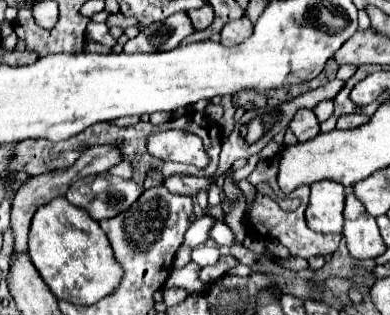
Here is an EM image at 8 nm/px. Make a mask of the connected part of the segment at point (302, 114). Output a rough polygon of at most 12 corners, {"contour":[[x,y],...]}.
{"contour":[[297,110],[289,130],[299,142],[319,134],[313,110]]}

